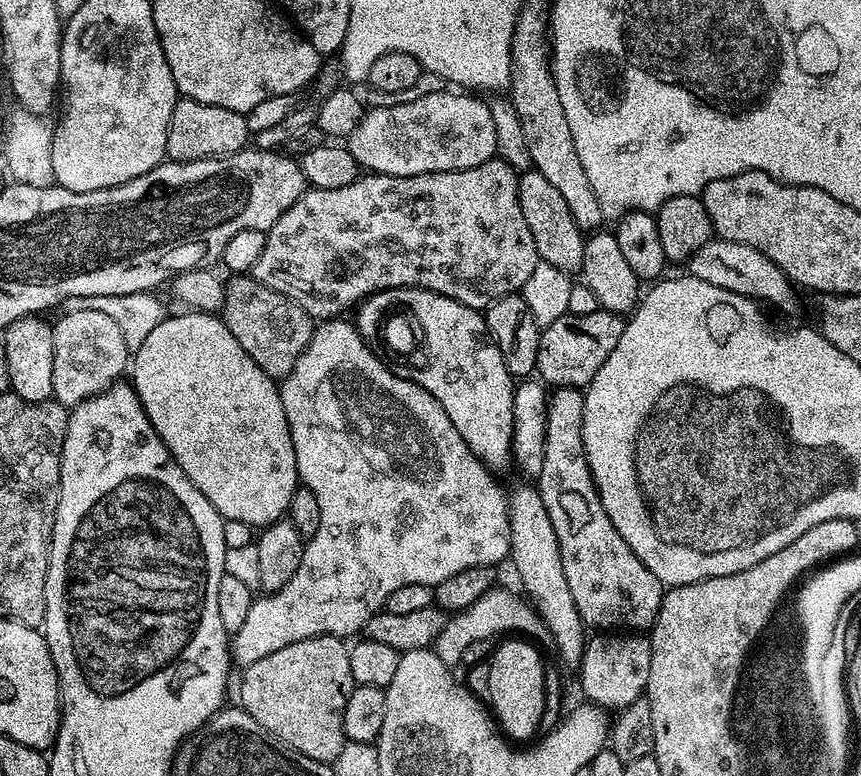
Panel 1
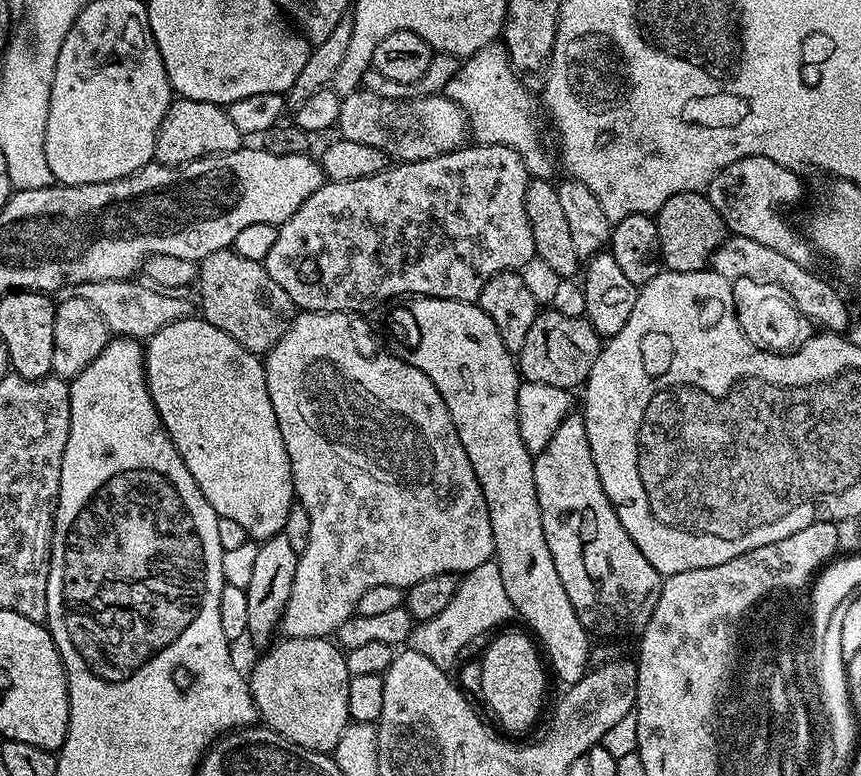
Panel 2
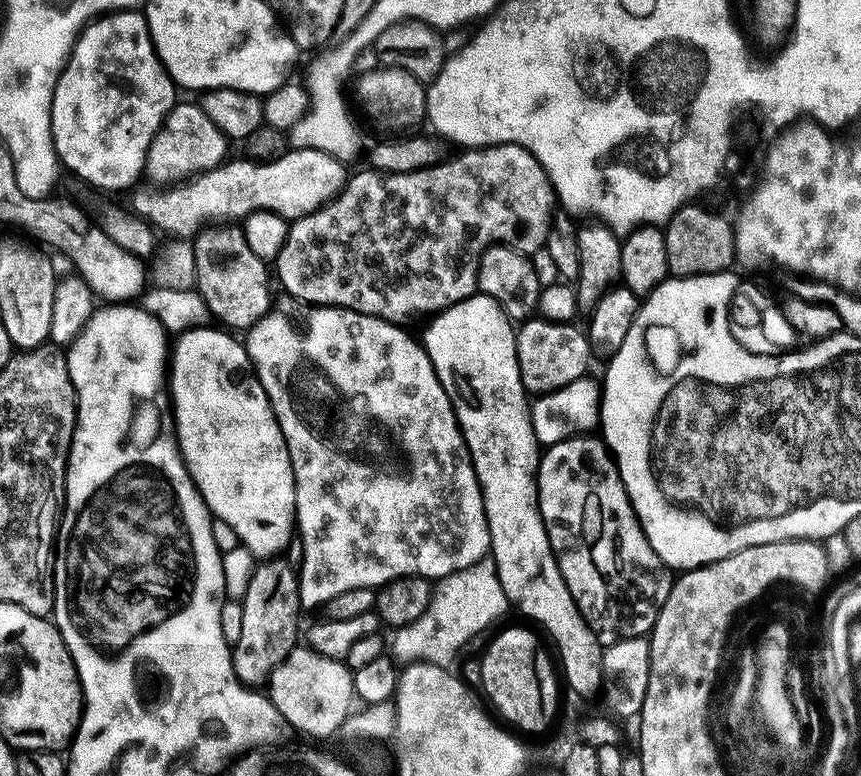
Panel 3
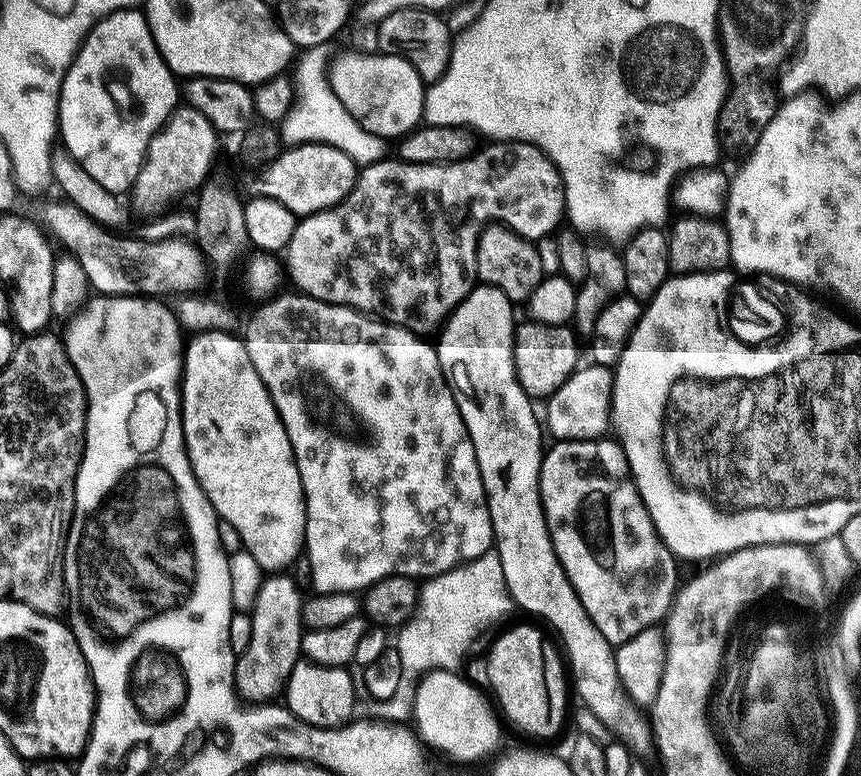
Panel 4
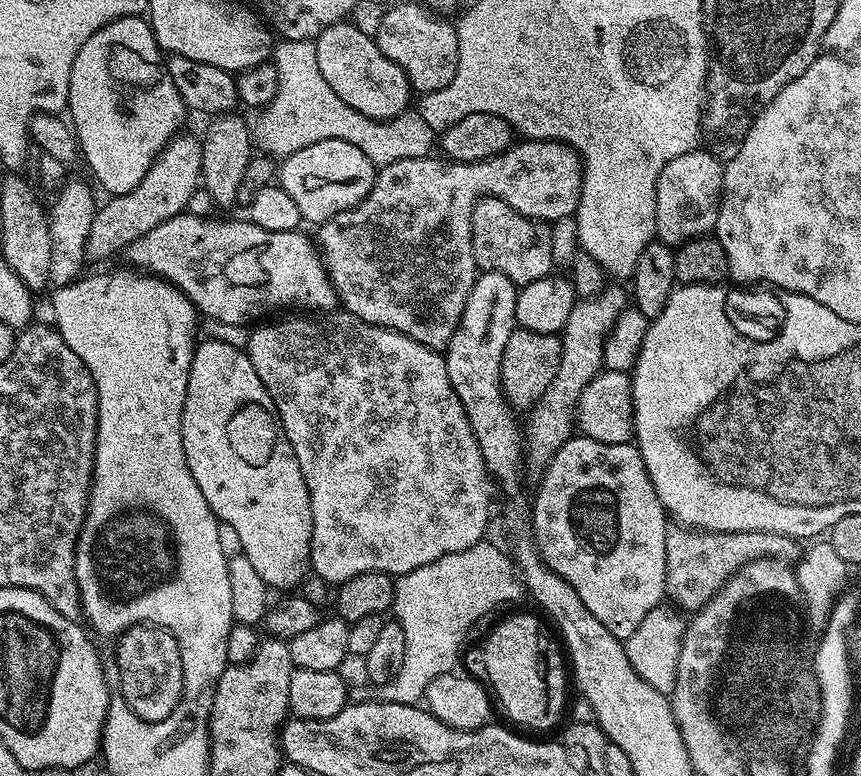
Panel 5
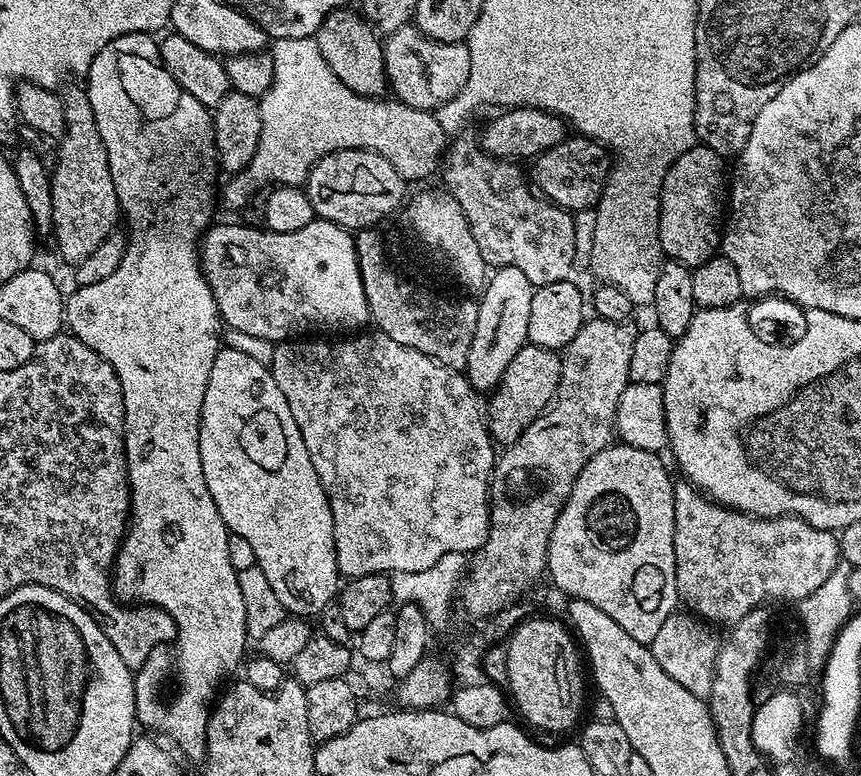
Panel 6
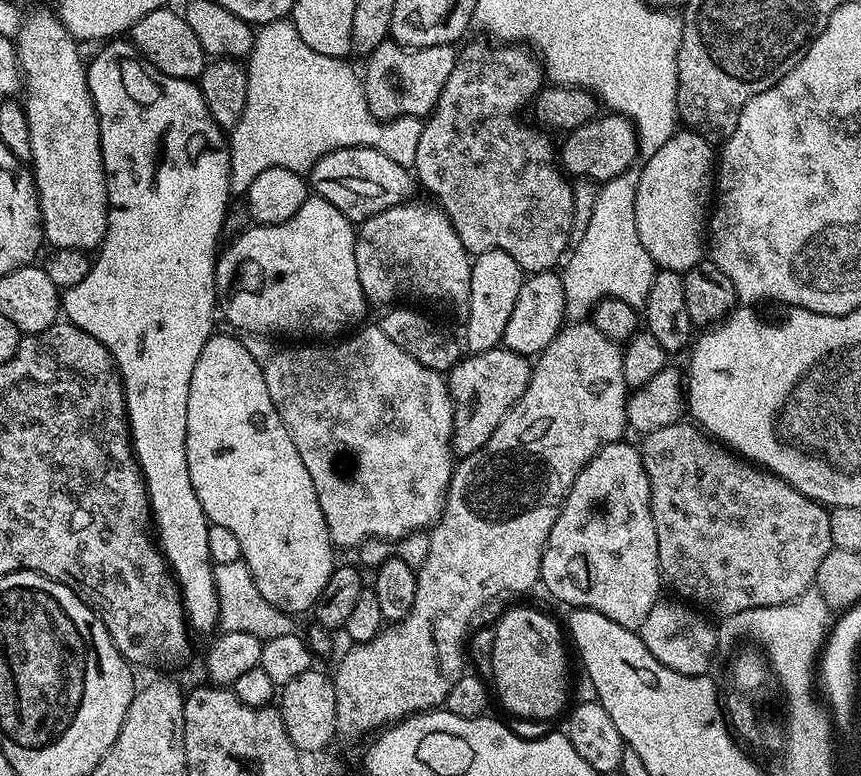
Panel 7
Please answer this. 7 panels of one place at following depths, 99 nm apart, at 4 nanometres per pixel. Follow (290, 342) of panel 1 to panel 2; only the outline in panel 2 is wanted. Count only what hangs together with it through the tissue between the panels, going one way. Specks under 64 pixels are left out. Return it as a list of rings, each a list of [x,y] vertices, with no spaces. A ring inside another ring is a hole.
[[[231,247],[210,254],[205,260],[199,261],[198,268],[200,268],[200,306],[198,302],[198,308],[204,311],[201,312],[202,318],[210,322],[210,326],[230,334],[230,338],[234,338],[234,342],[242,345],[247,352],[257,354],[269,352],[292,322],[294,305],[290,294],[286,294],[286,290],[282,290],[282,286],[278,286],[278,282],[270,278],[261,261],[242,258],[242,254],[238,254]]]

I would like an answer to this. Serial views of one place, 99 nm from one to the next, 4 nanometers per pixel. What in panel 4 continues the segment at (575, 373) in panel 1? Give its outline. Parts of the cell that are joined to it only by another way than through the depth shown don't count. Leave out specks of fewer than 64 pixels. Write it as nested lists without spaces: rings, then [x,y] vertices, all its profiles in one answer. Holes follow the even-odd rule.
[[[524,322],[517,327],[514,335],[516,337],[516,345],[514,345],[516,377],[527,396],[533,398],[552,396],[571,378],[581,363],[580,348],[576,345],[578,336],[571,327],[562,324],[550,326]]]

